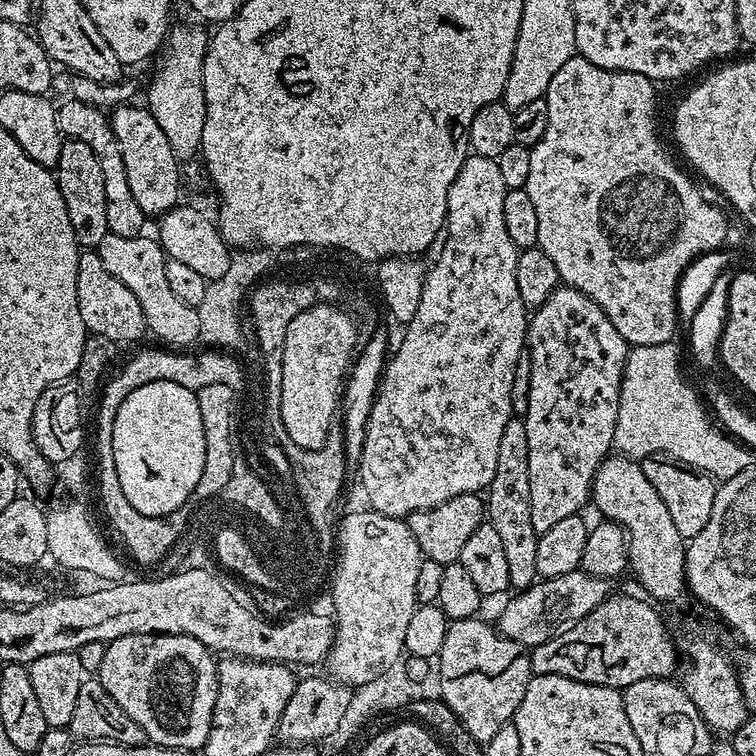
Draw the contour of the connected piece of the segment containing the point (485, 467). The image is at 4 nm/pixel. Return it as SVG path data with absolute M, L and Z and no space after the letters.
M469 154L462 162L462 170L458 170L458 178L448 191L448 219L446 231L439 245L440 257L427 269L422 286L422 298L418 298L418 310L414 310L414 318L403 329L404 337L400 345L394 348L390 359L385 363L383 377L379 383L368 425L366 426L366 442L360 459L358 479L368 495L371 511L381 512L387 516L407 518L411 512L421 512L427 508L438 506L458 494L480 494L487 489L494 478L497 465L498 445L501 444L503 428L508 420L513 419L511 408L511 390L514 385L514 372L520 355L526 352L529 313L522 302L522 294L518 294L518 258L520 252L510 242L510 233L506 231L505 203L508 193L506 182L502 182L502 174L498 171L498 162L490 156Z

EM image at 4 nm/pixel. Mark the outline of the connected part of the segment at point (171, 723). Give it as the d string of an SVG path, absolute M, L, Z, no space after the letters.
M130 634L126 638L109 640L98 673L100 684L142 726L145 737L162 748L185 748L189 753L203 749L210 734L214 702L218 698L217 661L213 653L202 642L189 636L167 636L167 634Z

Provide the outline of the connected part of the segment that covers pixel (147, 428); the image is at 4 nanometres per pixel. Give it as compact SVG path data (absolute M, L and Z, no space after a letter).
M145 380L128 389L112 427L114 466L126 502L143 516L171 517L193 499L206 461L198 398L173 380Z

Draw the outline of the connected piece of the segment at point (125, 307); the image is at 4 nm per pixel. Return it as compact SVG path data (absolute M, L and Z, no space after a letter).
M95 250L81 251L78 258L78 311L91 335L110 338L117 346L132 344L148 332L146 314L142 314L138 298L102 266L102 258L98 258Z

